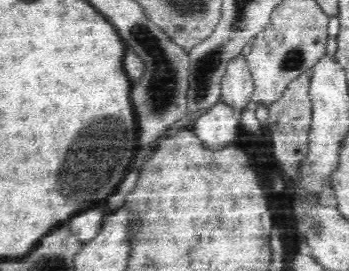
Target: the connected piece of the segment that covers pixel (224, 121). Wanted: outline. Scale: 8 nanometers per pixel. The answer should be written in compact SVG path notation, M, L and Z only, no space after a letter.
M223 100L197 118L195 124L191 124L191 128L203 141L203 145L213 151L237 143L237 137L242 132L240 120Z

